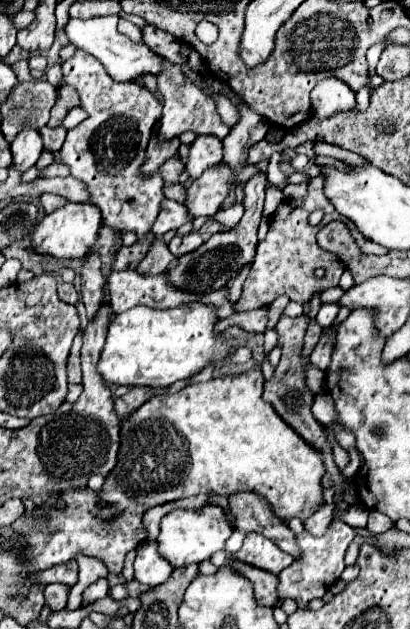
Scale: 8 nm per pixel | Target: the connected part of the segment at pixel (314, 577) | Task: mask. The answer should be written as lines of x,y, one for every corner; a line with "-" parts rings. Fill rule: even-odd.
335,520
321,538
315,538
309,532
297,534
301,556
295,558
293,564
279,574
279,584
277,584
279,600
293,598
299,604
299,608
305,608
309,600
321,598
327,592
327,588
333,582
337,582
341,572
345,570
343,556
345,556
345,550
351,544
353,538
355,538
355,530
351,526
347,526
345,522
341,522
341,520

